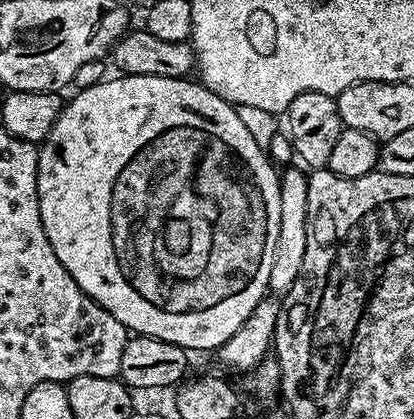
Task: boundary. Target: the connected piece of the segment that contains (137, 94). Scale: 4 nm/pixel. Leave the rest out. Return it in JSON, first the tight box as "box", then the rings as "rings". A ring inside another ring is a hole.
{"box":[37,74,281,353],"rings":[[[118,74],[116,78],[106,77],[95,85],[80,88],[76,92],[77,96],[70,103],[68,100],[62,106],[55,125],[49,130],[49,135],[45,138],[45,142],[40,144],[37,157],[37,192],[39,193],[39,213],[43,221],[43,229],[51,241],[51,249],[55,249],[55,257],[59,257],[59,261],[63,261],[63,269],[67,269],[67,273],[71,273],[75,277],[77,284],[99,306],[110,311],[130,332],[138,335],[150,335],[163,341],[171,341],[175,345],[184,347],[193,353],[209,350],[209,352],[212,352],[214,349],[224,345],[231,337],[231,333],[235,333],[239,329],[239,325],[243,325],[243,321],[247,321],[247,317],[251,317],[251,309],[255,309],[255,305],[259,305],[259,301],[266,298],[269,291],[271,261],[275,257],[275,241],[279,237],[279,185],[281,180],[278,168],[271,162],[266,148],[262,144],[261,147],[257,144],[257,139],[249,132],[248,125],[237,116],[240,115],[238,108],[228,103],[226,99],[218,97],[215,92],[208,91],[200,82],[194,81],[189,77],[176,79],[175,77],[139,77],[138,75]]]}

